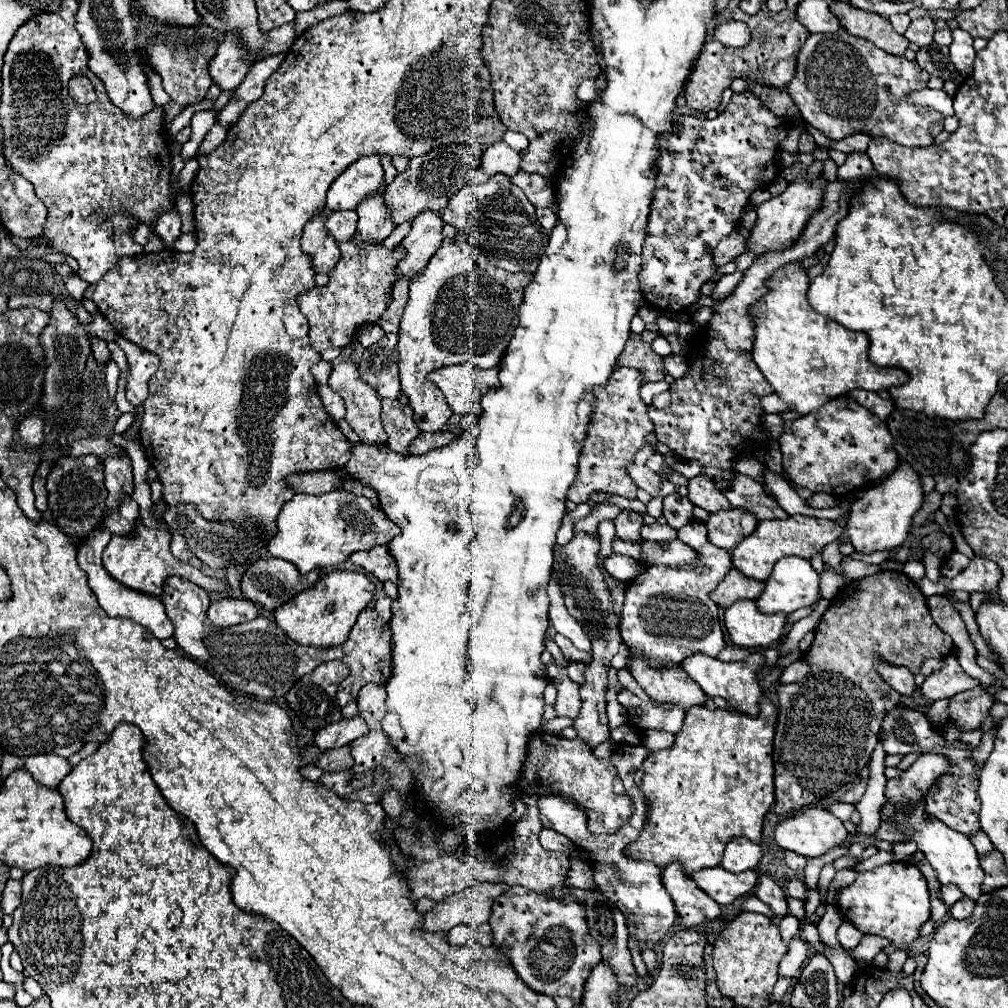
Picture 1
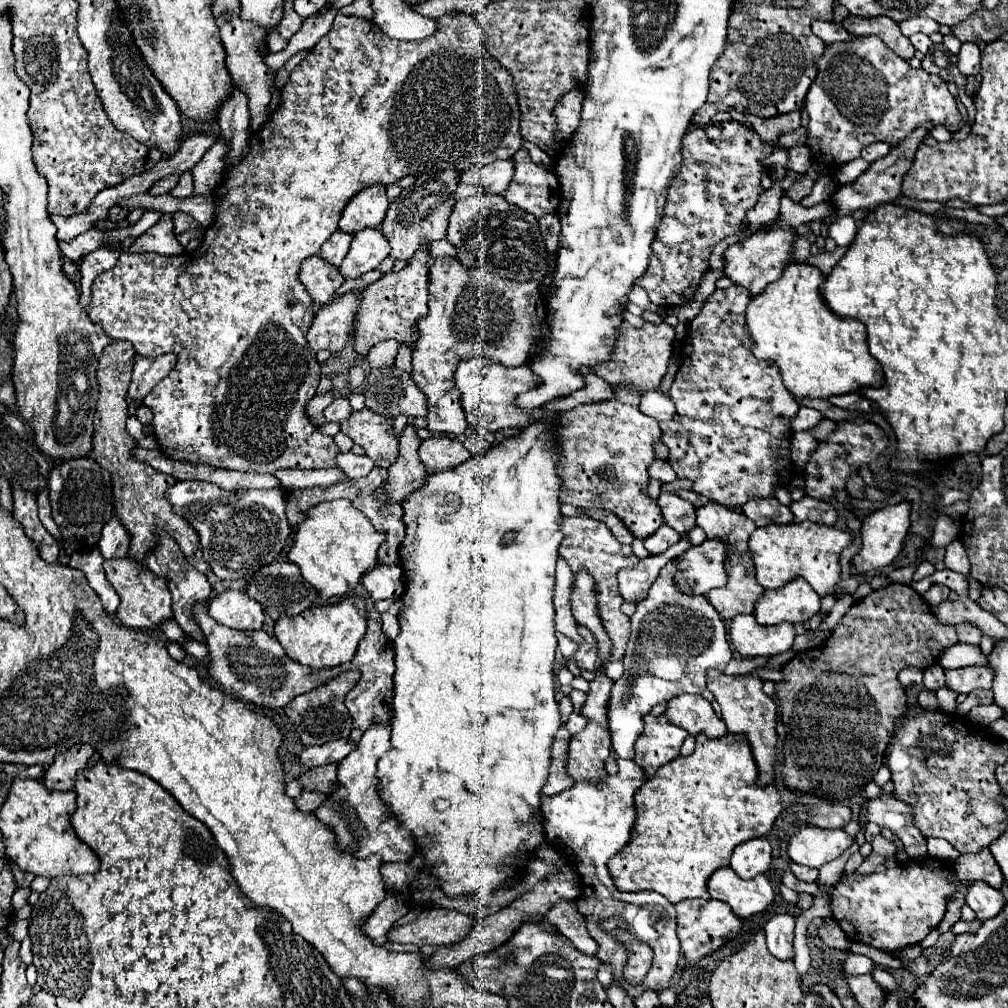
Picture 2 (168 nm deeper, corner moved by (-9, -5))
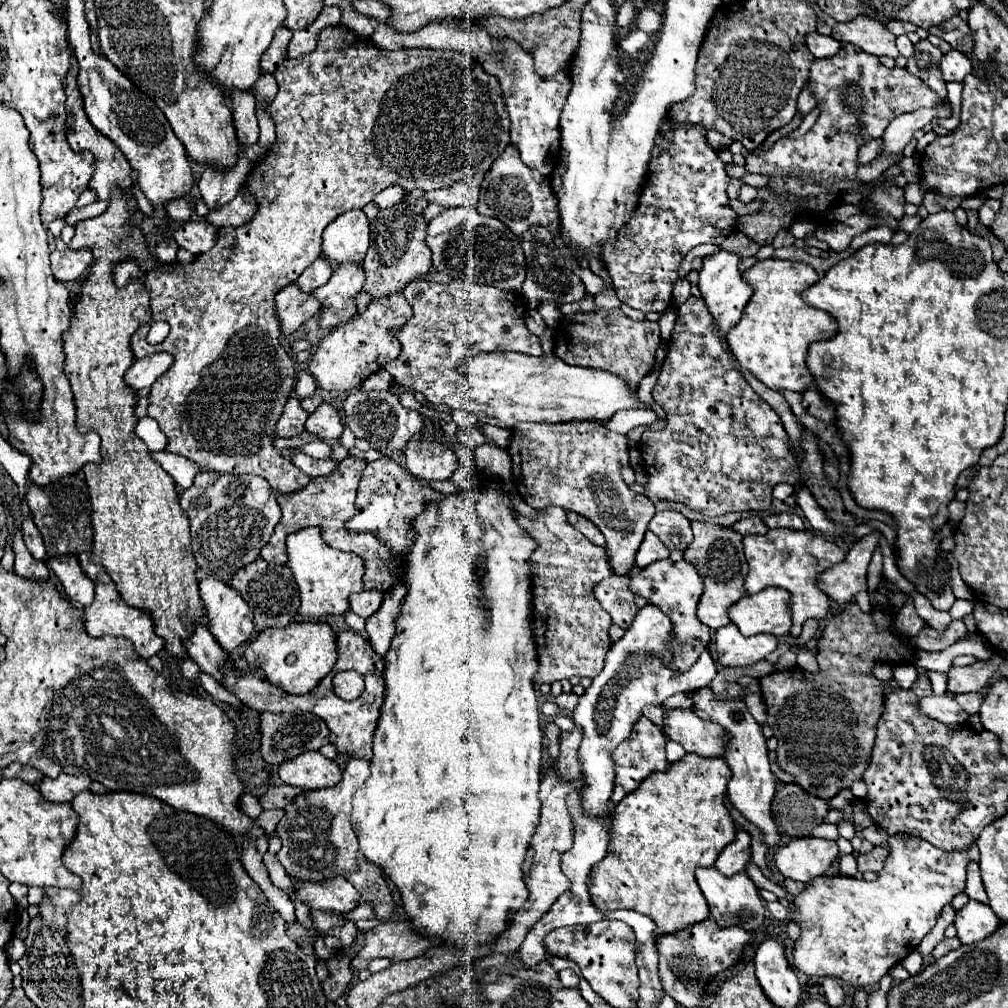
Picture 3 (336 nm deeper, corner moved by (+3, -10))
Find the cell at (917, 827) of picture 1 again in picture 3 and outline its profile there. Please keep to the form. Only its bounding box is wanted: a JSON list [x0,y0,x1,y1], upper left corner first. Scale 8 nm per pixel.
[954,900,1000,944]

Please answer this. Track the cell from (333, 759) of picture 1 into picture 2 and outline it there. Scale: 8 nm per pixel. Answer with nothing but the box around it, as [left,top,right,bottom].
[298,765,336,793]

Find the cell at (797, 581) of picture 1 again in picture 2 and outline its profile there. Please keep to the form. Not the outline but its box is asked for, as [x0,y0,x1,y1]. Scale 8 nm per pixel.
[754,579,820,625]

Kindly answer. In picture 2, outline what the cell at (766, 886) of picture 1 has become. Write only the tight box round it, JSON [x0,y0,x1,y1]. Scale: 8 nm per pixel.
[766,915,794,961]

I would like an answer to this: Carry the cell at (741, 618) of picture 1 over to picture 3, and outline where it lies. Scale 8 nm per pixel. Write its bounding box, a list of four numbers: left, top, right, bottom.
[716,624,778,666]

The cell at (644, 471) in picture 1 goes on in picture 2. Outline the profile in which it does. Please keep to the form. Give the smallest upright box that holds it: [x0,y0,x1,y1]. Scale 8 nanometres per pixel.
[658,493,696,535]

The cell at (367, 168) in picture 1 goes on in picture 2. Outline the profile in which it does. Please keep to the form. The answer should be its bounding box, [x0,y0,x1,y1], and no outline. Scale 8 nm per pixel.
[338,185,388,235]

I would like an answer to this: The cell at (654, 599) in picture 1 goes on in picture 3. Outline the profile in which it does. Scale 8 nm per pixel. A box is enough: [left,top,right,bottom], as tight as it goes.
[574,604,716,812]

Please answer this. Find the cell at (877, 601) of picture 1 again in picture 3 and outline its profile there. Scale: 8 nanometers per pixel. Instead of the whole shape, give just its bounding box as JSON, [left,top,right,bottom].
[760,602,918,800]

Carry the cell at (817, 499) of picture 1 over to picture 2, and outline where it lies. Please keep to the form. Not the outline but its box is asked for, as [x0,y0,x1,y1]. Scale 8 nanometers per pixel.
[790,497,836,525]

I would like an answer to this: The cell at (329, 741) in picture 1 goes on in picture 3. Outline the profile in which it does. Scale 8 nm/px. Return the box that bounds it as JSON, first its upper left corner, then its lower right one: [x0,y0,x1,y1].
[278,752,342,790]

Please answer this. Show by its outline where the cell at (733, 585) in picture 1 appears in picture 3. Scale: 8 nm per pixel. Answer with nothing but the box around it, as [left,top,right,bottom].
[684,520,748,630]

